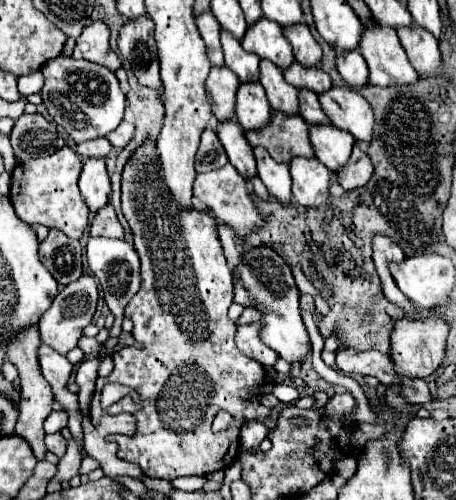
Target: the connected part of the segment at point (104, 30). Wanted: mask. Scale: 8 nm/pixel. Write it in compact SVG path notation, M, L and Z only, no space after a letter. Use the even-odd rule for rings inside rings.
M92 21L88 27L84 27L82 35L76 39L72 57L88 59L92 63L98 63L116 71L120 67L120 59L110 49L108 41L110 41L110 29L102 21Z

